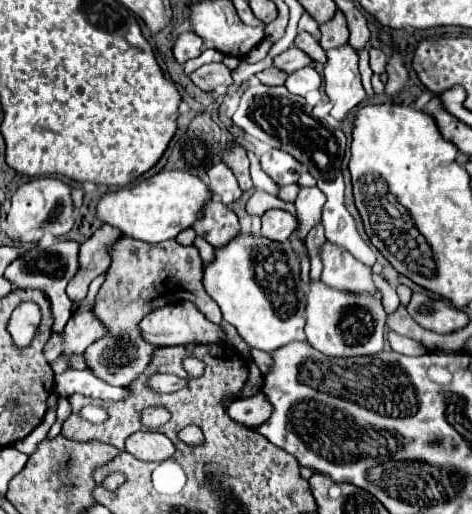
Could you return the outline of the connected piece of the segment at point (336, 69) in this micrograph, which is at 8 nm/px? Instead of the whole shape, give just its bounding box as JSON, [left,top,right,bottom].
[324,44,366,124]

